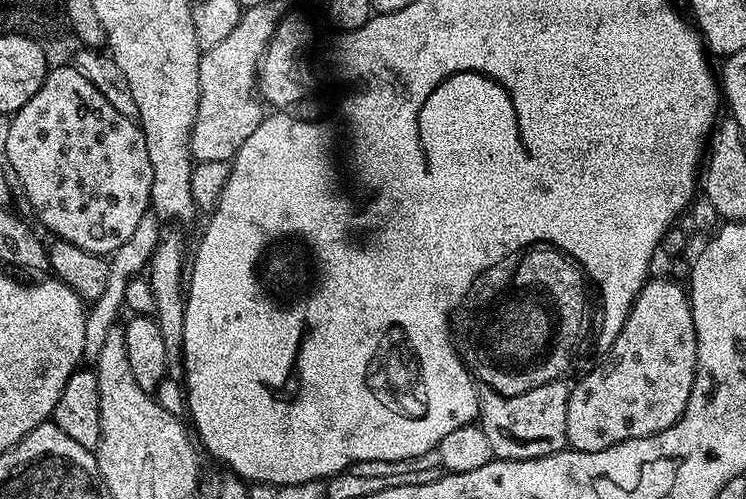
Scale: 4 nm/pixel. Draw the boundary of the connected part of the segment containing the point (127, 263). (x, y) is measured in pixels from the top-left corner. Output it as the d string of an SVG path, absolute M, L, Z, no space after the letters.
M149 208L146 214L142 214L142 219L138 222L138 227L134 230L130 238L124 242L116 252L111 253L108 266L106 292L103 293L100 298L94 300L87 311L88 316L86 320L85 341L83 343L85 361L94 362L96 360L98 354L101 353L103 343L106 342L106 336L109 334L109 330L117 325L117 322L119 321L117 320L118 314L120 310L123 311L123 308L125 307L124 300L127 285L132 278L137 277L140 273L145 271L149 261L152 259L153 252L157 248L157 242L160 241L162 235L160 227L162 228L162 222L159 216Z

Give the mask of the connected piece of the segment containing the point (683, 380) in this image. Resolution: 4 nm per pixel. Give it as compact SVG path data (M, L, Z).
M652 278L645 284L644 289L636 295L634 306L626 318L620 332L611 337L606 351L600 357L600 362L595 364L589 372L583 373L580 381L571 385L568 393L568 409L566 410L566 434L568 435L568 448L573 452L593 452L594 450L606 450L618 442L626 442L630 438L646 438L650 434L658 434L674 422L686 410L686 402L690 398L690 390L694 386L694 374L696 373L696 331L694 330L694 318L692 317L692 301L683 283L667 278Z

